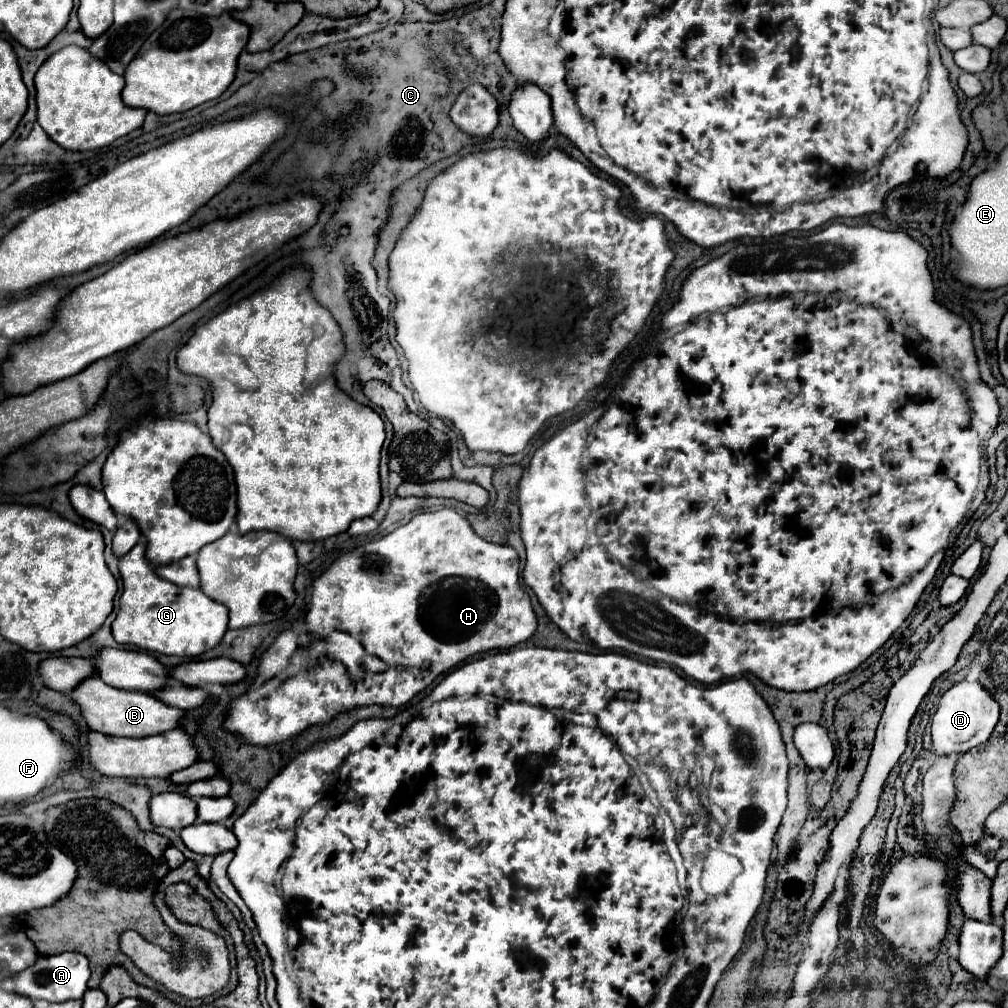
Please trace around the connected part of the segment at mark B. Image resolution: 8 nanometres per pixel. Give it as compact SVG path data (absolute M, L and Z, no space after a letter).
M100 677L86 679L78 691L72 691L70 697L80 705L82 715L92 731L100 731L106 735L116 737L148 737L148 735L160 735L164 731L172 731L180 727L184 711L174 709L166 703L162 703L158 697L150 693L136 693L136 691L124 691L106 685Z

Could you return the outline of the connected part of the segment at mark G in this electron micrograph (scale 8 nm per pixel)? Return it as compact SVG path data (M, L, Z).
M144 537L138 541L138 545L128 551L120 559L120 573L122 573L122 583L124 583L124 593L120 597L120 613L112 623L112 635L118 643L122 645L134 645L142 651L154 651L162 655L178 655L178 657L196 657L212 647L216 647L224 633L228 631L228 607L206 597L200 589L192 587L178 587L166 579L160 579L152 565L148 563L146 555L146 541Z

